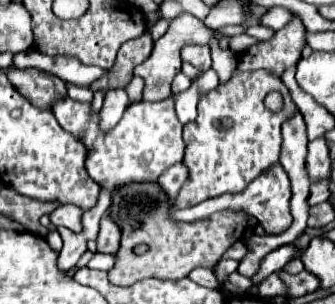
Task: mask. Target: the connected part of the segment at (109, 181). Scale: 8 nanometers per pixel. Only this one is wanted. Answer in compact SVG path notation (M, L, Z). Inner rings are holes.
M64 96L52 102L52 112L58 124L88 148L86 172L110 194L128 182L154 182L168 166L174 166L184 158L186 144L182 140L182 124L176 118L172 98L160 102L132 102L124 110L120 124L108 132L100 130L100 114L92 110L90 102L76 102L70 96Z

